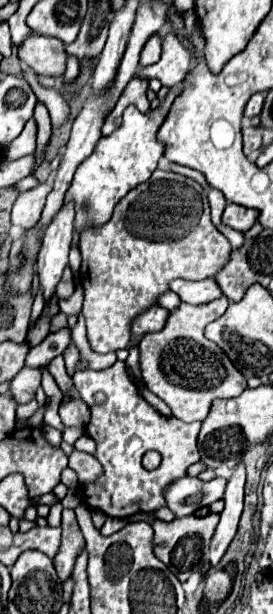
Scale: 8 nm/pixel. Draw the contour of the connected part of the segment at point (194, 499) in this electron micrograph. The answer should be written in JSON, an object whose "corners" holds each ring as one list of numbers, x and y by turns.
{"corners":[[184,477,184,479,172,481,164,489,164,499,168,509,176,517,186,517,186,515,192,515,198,507,206,507,222,499,224,487,226,487,226,479,220,479,220,477,208,483,200,481,198,477]]}

